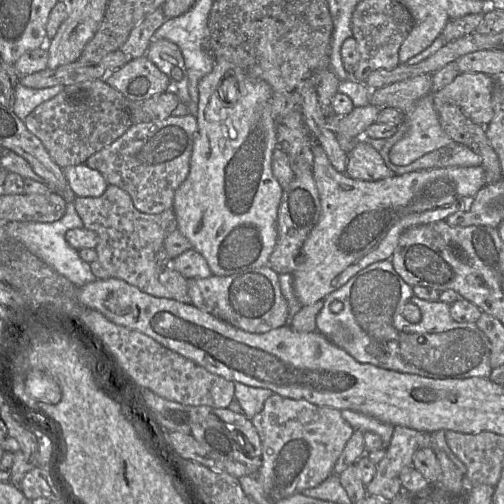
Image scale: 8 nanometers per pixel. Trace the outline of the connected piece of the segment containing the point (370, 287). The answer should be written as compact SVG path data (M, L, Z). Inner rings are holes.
M390 259L370 264L350 278L342 287L326 296L323 307L316 317L317 331L360 363L370 363L380 368L437 380L489 378L492 371L490 342L476 323L455 322L450 317L451 304L420 299L414 296L412 288L397 274ZM334 301L343 303L343 308L337 313L331 310L331 304ZM409 301L421 311L422 317L418 323L410 323L403 317L404 305Z

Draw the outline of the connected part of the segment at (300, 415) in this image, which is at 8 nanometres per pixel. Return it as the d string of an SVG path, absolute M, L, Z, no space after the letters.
M276 393L266 399L262 410L251 422L262 445L262 465L257 471L257 479L270 502L320 485L333 472L336 461L354 432L342 417L341 410Z

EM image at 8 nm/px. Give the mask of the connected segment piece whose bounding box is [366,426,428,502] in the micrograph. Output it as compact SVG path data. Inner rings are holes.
M394 426L391 442L386 448L386 455L377 464L376 473L372 481L366 485L367 495L372 495L390 502L396 495L403 491L400 473L403 468L413 466L413 456L422 445L422 434L424 433L428 432L417 431L405 426Z

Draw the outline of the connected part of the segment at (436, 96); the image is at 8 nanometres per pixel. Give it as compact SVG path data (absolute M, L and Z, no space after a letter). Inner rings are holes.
M459 73L458 76L448 85L432 93L434 105L441 107L446 103L458 106L463 113L475 124L487 126L494 116L492 106L492 92L494 79L484 73Z

